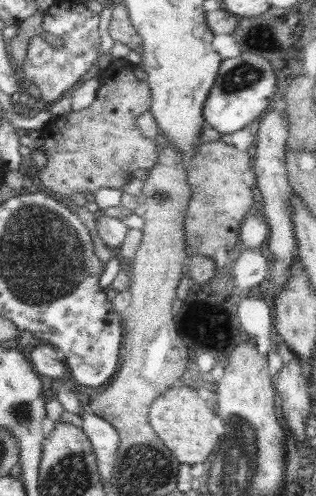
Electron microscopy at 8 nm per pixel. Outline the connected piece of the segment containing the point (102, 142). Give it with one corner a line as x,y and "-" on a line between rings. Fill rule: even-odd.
123,58
115,59
109,71
113,69
113,79
125,73
121,81
131,83
129,87
99,87
95,101
88,108
54,116
40,130
47,163
43,169
37,169
34,179
38,179
42,190
51,189
71,199
73,193
94,194
103,187
117,189
128,183
137,169
151,169
157,163
157,143
143,137
136,124
136,118
151,107
149,85
133,75
136,67

